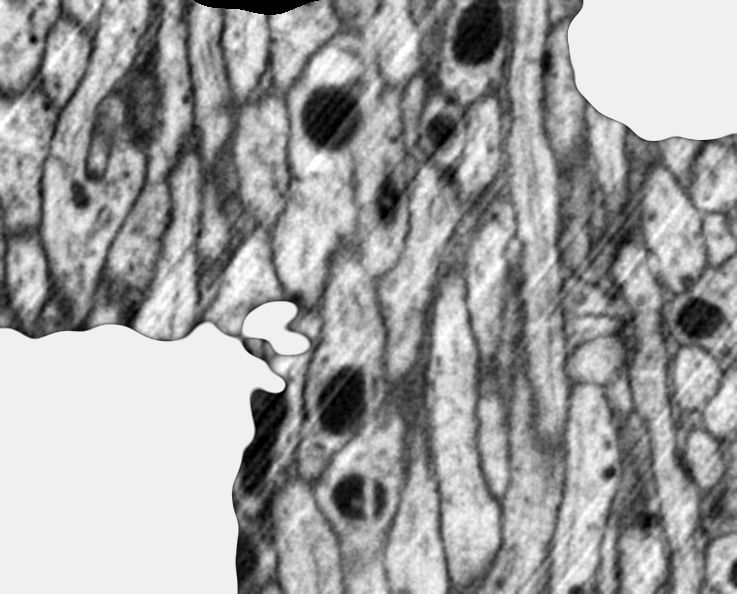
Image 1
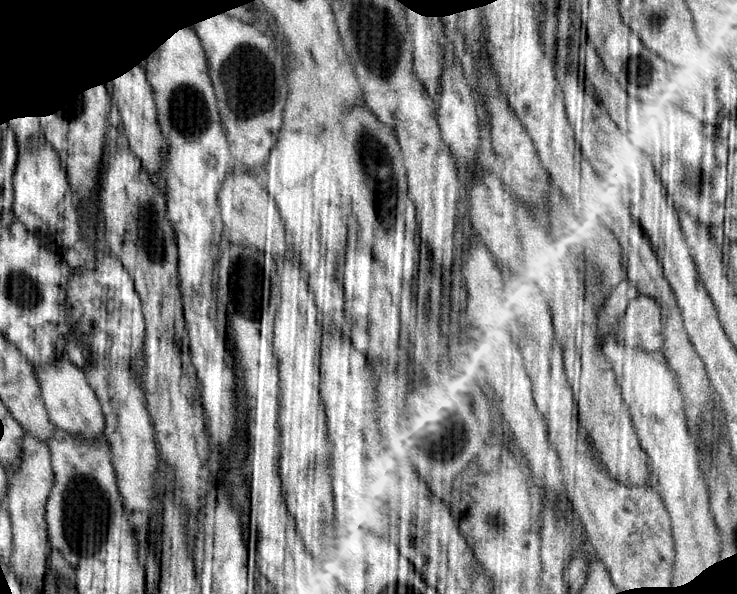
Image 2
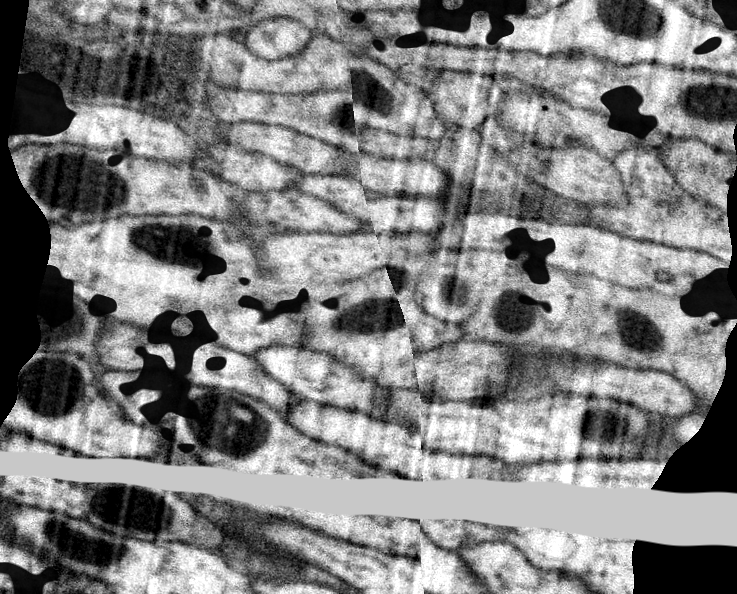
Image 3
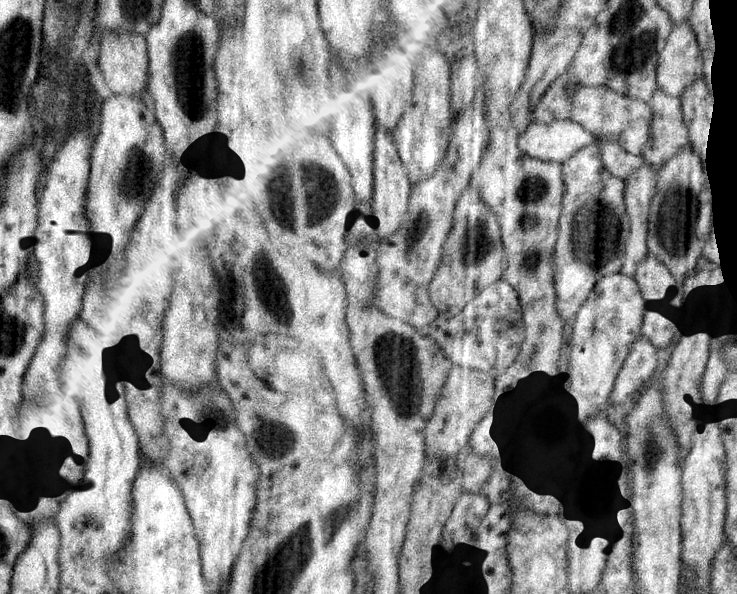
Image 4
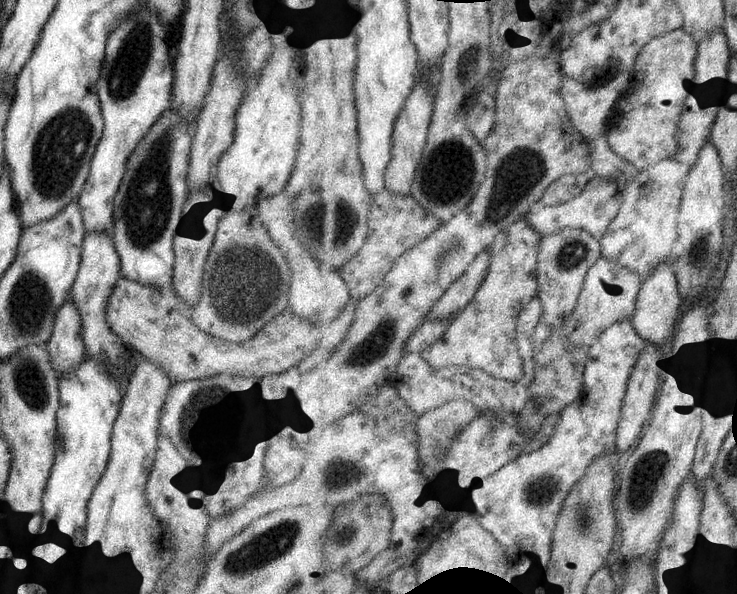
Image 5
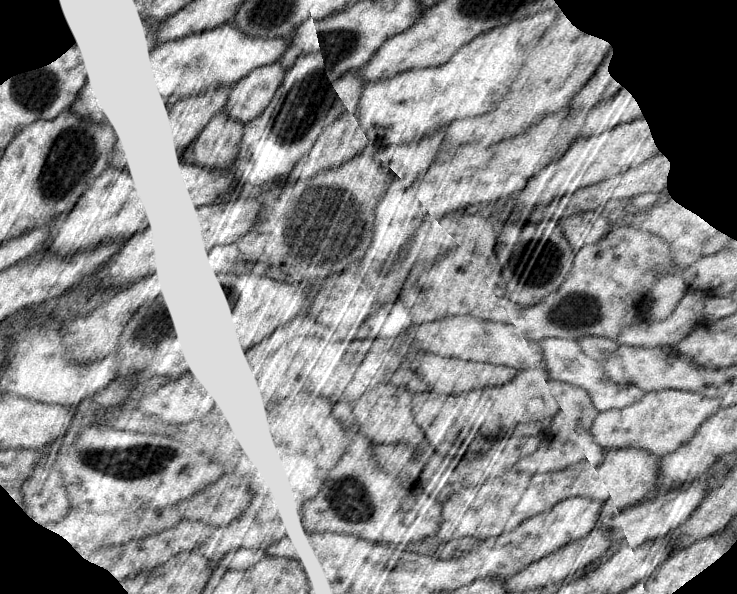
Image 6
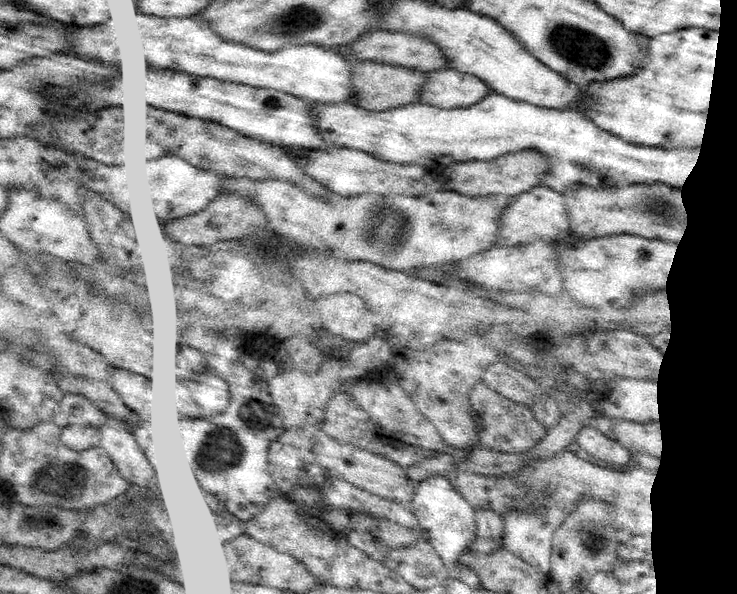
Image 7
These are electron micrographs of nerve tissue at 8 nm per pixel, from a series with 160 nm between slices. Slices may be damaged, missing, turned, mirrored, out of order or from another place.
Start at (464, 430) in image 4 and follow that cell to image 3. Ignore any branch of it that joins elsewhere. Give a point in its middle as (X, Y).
(504, 139)

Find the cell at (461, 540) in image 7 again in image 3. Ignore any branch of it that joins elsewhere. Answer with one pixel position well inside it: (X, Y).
(273, 37)

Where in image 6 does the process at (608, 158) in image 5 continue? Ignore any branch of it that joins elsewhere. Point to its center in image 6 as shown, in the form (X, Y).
(649, 335)

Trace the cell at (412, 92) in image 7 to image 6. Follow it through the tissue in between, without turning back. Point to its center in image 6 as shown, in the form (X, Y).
(217, 145)

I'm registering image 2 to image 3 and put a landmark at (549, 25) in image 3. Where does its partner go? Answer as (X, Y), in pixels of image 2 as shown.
(735, 364)

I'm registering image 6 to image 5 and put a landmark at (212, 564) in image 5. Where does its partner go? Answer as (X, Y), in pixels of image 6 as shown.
(55, 436)

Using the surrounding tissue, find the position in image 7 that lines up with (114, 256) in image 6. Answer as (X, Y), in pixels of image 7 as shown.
(244, 128)

